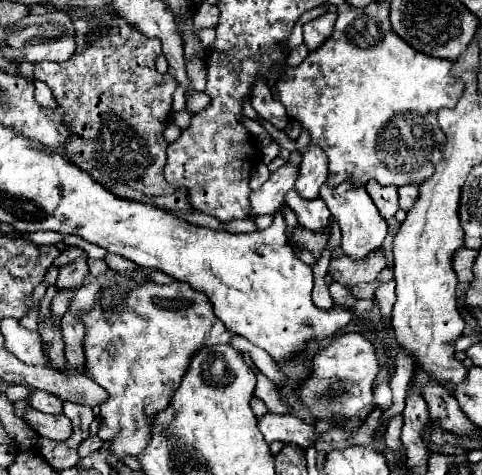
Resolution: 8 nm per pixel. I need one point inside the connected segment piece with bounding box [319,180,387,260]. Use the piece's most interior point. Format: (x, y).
(363, 229)

